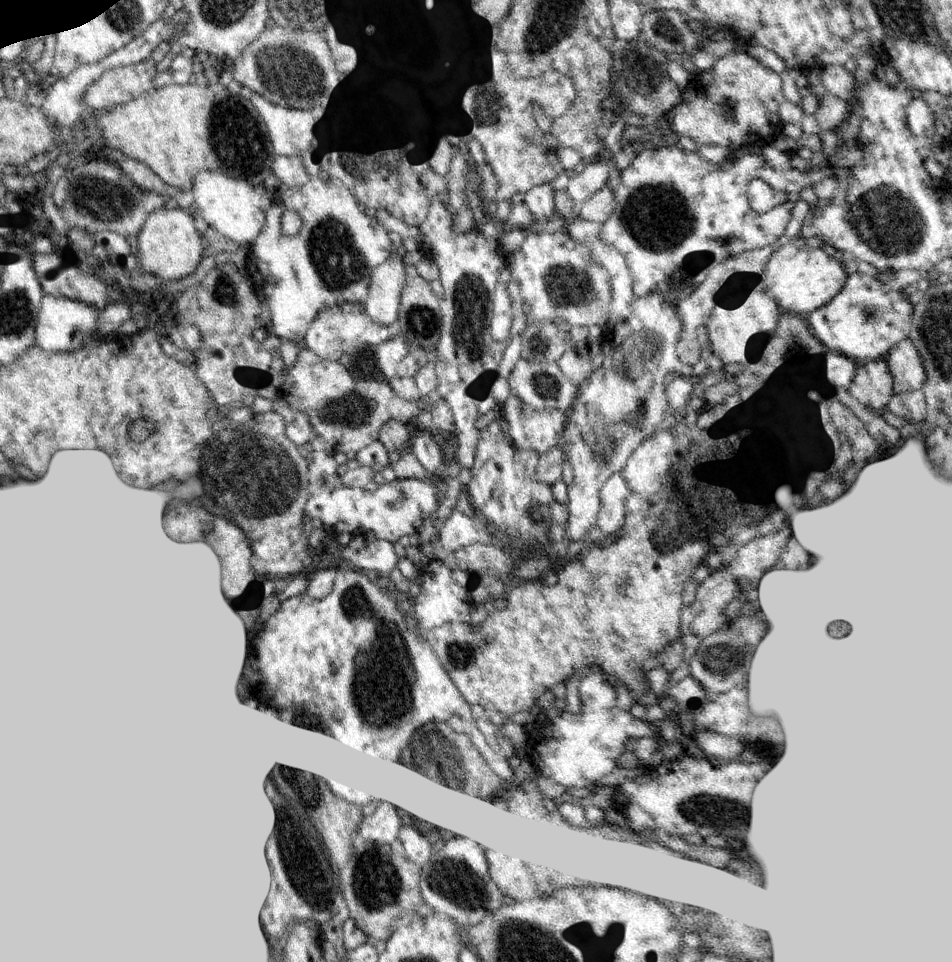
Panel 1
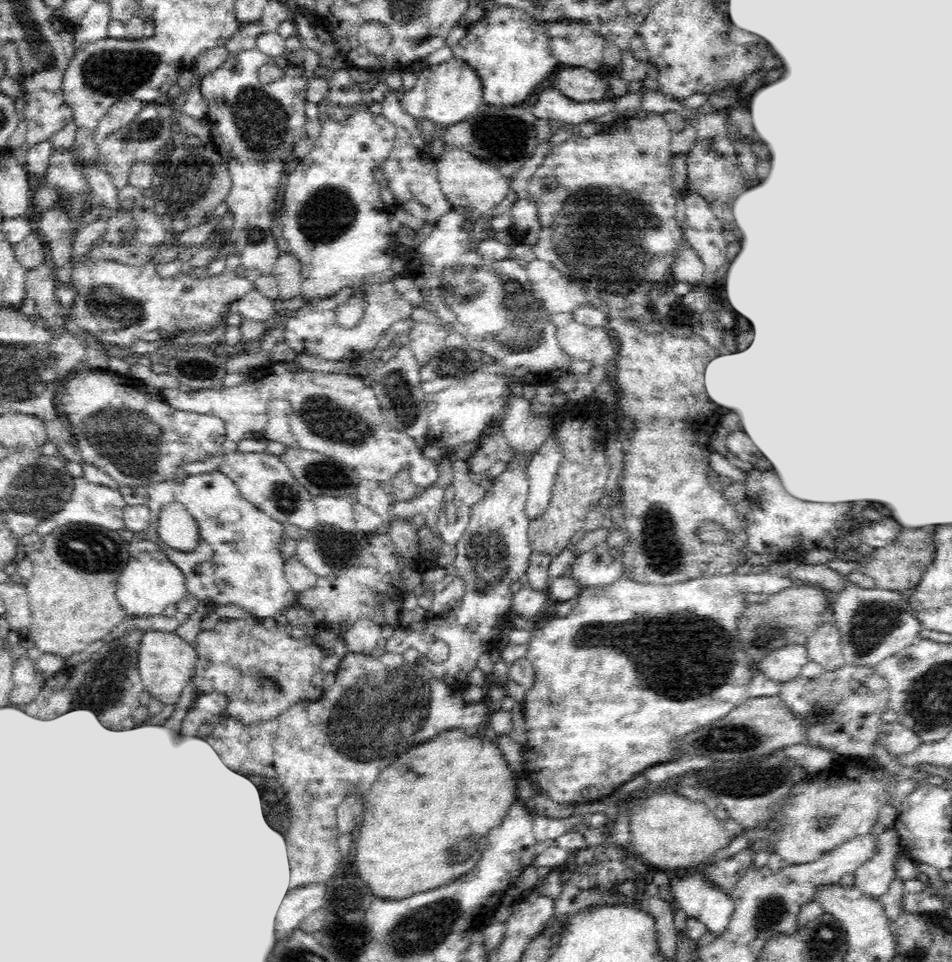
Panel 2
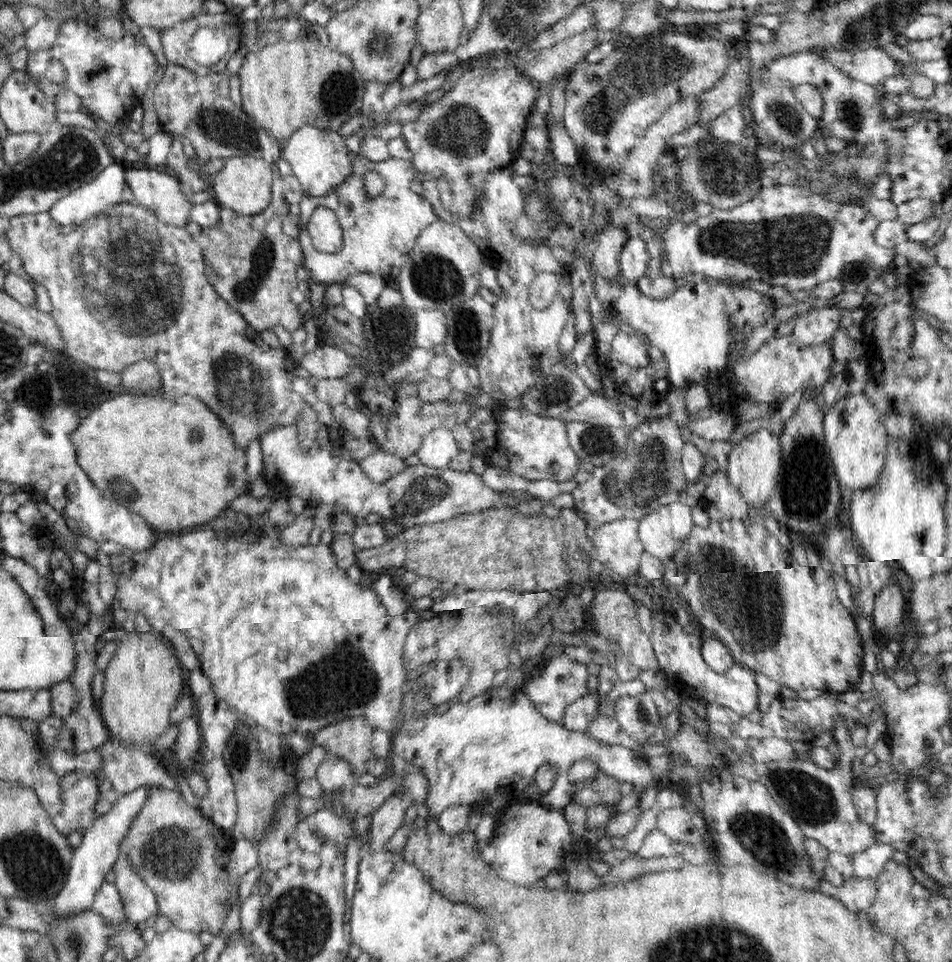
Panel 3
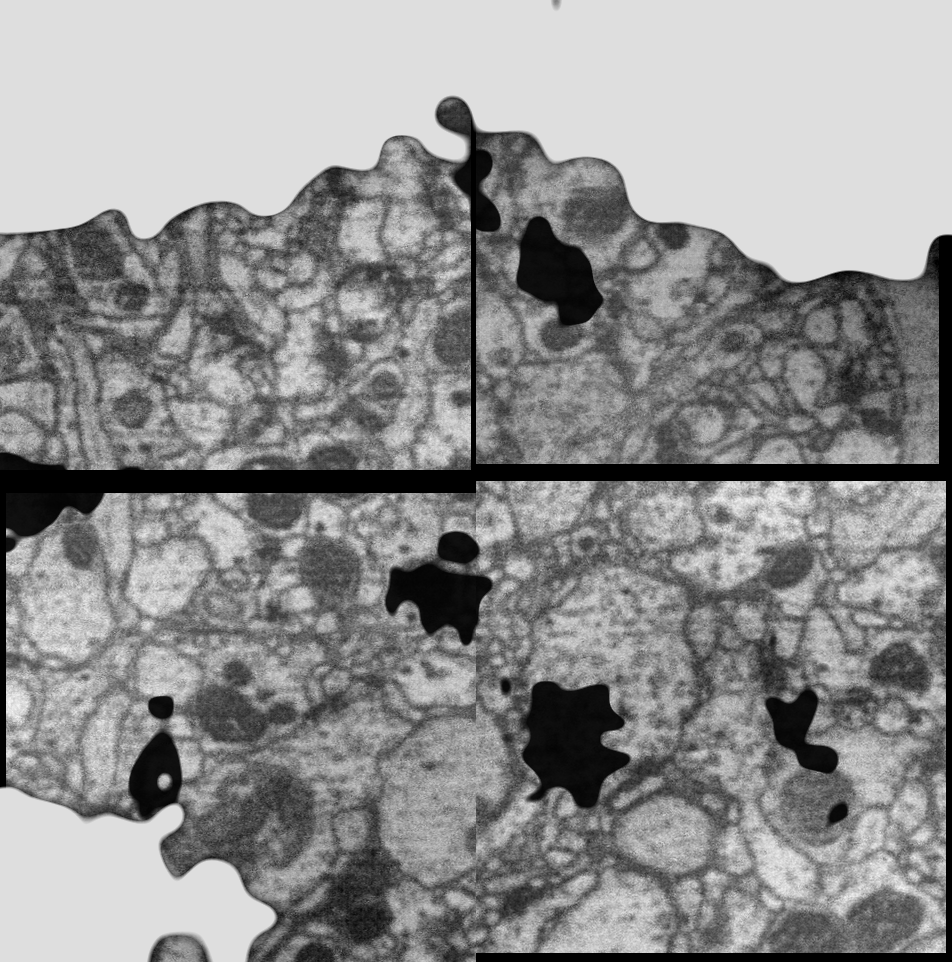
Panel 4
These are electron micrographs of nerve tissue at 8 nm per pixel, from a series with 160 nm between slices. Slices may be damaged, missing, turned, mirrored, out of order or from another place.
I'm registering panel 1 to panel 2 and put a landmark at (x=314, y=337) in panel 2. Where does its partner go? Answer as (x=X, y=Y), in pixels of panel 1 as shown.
(x=539, y=263)

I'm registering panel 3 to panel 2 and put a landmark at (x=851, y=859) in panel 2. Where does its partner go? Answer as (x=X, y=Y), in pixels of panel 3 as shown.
(x=124, y=888)

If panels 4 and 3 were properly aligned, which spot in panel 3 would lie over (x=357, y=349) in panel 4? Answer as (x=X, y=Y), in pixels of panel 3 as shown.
(x=585, y=360)

